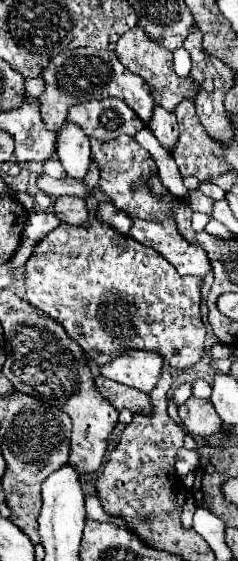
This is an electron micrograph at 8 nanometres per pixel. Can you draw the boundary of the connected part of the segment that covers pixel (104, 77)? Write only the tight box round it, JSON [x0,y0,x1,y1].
[37,47,155,131]

